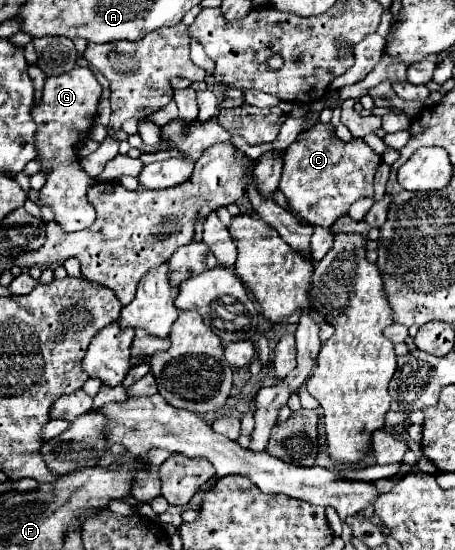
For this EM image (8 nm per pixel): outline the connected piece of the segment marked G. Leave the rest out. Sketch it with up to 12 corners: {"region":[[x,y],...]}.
{"region":[[88,67],[48,77],[32,109],[40,203],[64,231],[94,223],[74,147],[102,87]]}

